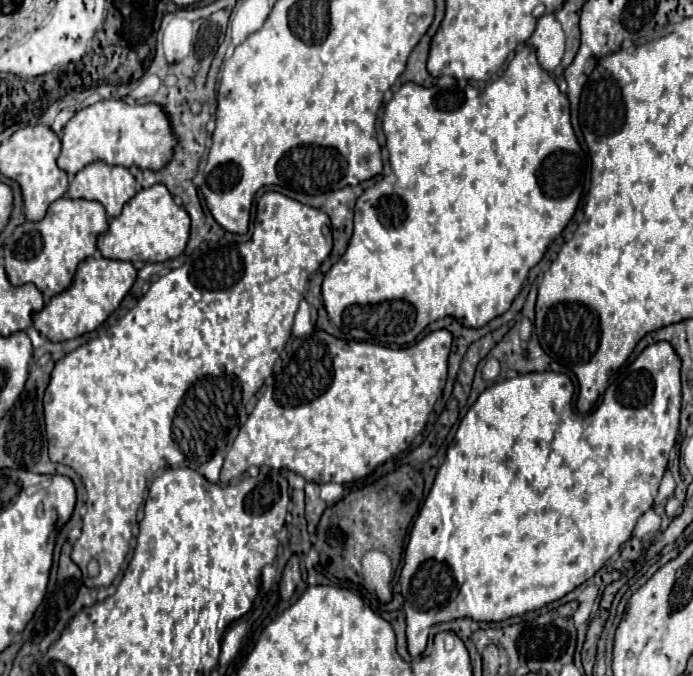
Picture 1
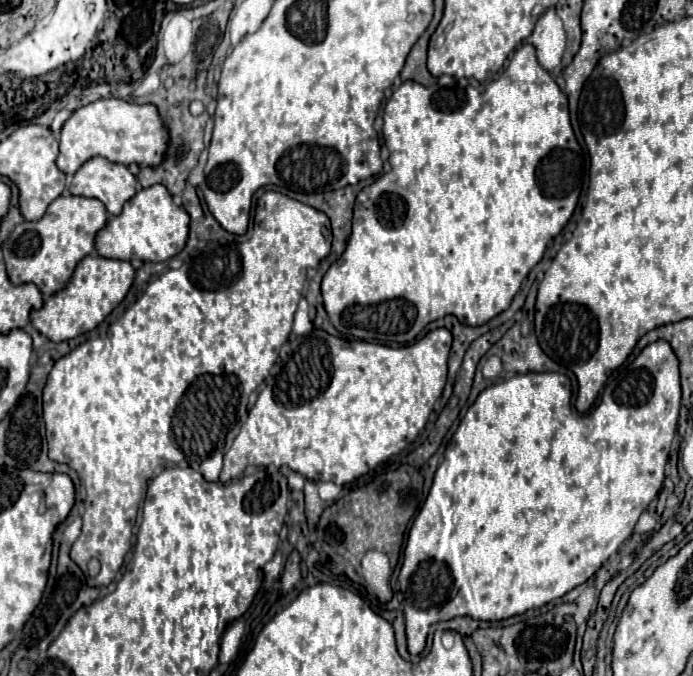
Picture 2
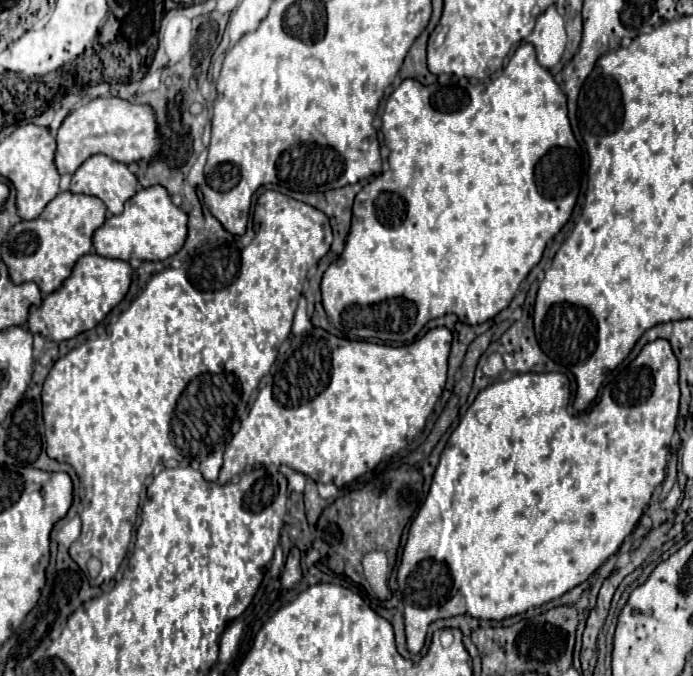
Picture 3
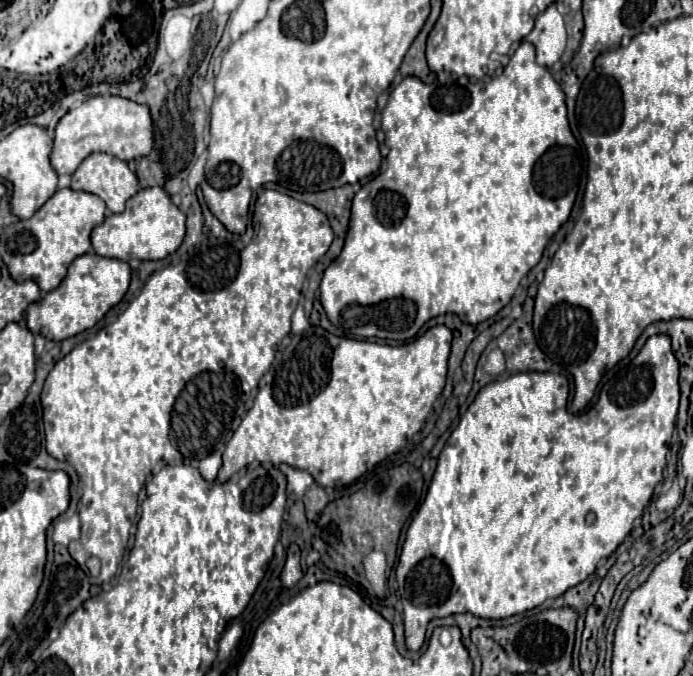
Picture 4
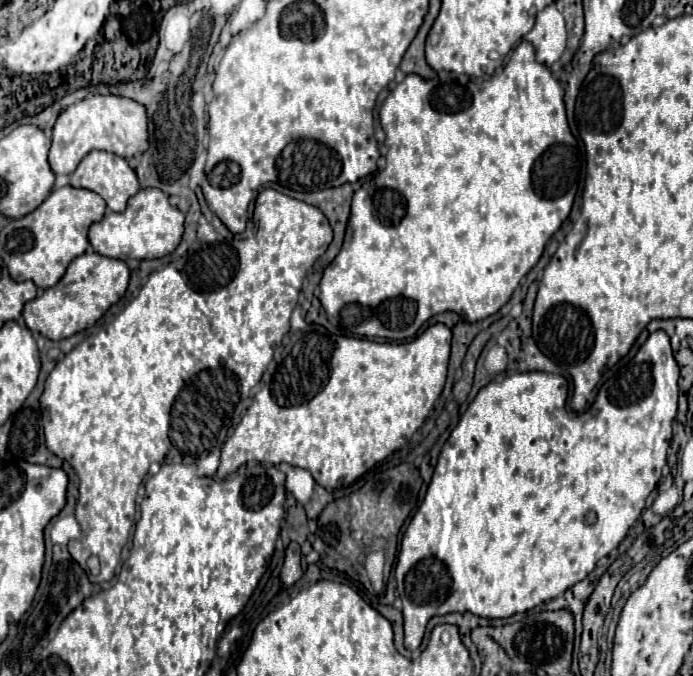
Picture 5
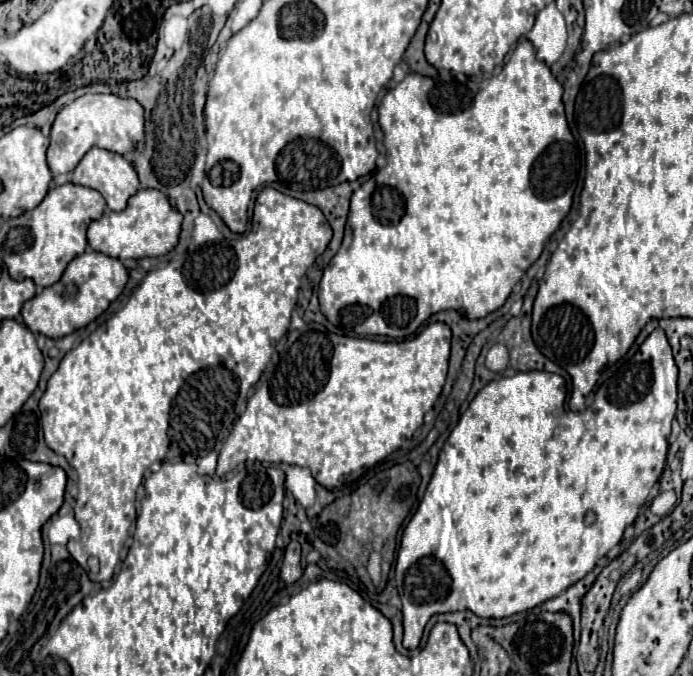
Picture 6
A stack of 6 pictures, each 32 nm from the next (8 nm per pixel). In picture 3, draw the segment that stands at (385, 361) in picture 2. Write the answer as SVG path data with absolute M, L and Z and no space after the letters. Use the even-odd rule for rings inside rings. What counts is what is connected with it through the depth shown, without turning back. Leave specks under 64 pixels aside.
M312 328L310 332L302 334L302 336L290 336L278 350L278 360L274 362L270 374L262 380L262 388L260 394L248 414L248 418L242 422L238 434L234 436L234 440L230 442L230 448L224 452L224 466L220 470L220 482L226 484L230 482L234 476L238 476L248 464L286 464L306 476L310 476L314 482L334 482L336 486L346 486L350 482L354 482L356 478L360 478L362 474L366 474L368 470L376 468L382 460L386 460L388 456L400 452L402 448L406 448L416 434L424 428L426 418L430 416L430 412L434 410L436 400L440 398L442 390L447 380L448 371L448 354L450 354L450 342L452 342L452 332L448 328L434 328L430 332L426 332L420 340L406 344L406 346L384 346L384 344L374 344L374 342L364 342L364 340L346 340L346 338L336 338L332 334L328 334L322 328Z

